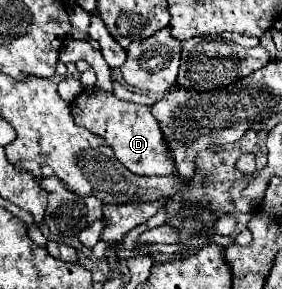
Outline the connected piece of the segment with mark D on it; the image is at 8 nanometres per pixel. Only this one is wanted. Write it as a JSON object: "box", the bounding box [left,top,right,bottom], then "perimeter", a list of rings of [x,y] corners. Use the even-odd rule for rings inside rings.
{"box":[71,85,173,175],"perimeter":[[[97,85],[85,87],[71,103],[71,113],[75,123],[107,141],[115,157],[131,171],[139,175],[171,175],[173,159],[163,141],[157,119],[151,115],[147,105],[133,101],[121,101],[111,91],[105,91]]]}

